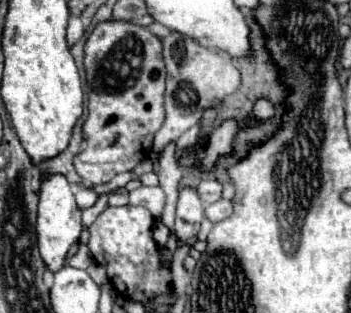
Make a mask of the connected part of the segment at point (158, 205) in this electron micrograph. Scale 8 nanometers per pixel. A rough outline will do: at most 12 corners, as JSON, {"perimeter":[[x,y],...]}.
{"perimeter":[[143,185],[129,193],[129,203],[147,207],[159,219],[165,207],[161,187]]}

